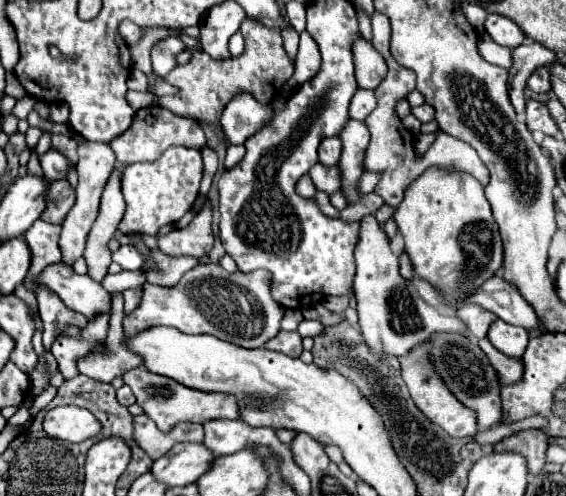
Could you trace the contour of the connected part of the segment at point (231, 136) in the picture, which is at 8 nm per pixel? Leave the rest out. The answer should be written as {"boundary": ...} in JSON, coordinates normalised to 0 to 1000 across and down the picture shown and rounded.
{"boundary":[[[422,185],[412,194],[394,230],[390,230],[390,258],[398,270],[401,290],[429,290],[447,266],[475,242],[482,230],[482,218],[475,210],[465,210],[451,202],[440,185]]]}

